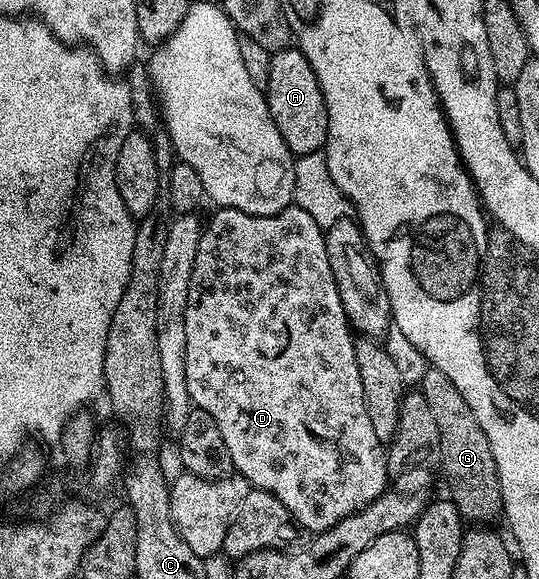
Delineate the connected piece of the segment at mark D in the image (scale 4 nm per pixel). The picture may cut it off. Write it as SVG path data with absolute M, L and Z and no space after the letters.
M296 204L288 206L283 212L271 216L251 216L239 212L230 206L214 209L213 219L204 223L199 252L195 252L195 268L191 272L191 288L187 292L187 308L185 309L185 331L187 332L187 392L190 403L196 409L207 412L218 425L223 436L233 470L244 478L254 490L264 490L267 494L281 501L281 507L289 513L298 527L305 526L312 532L331 530L339 520L351 516L367 504L375 501L385 493L387 483L387 450L375 436L371 428L370 417L363 398L363 387L360 384L359 366L355 360L355 336L351 331L349 317L345 315L343 304L339 300L339 292L335 284L335 276L331 264L327 260L325 247L325 231L303 208Z

